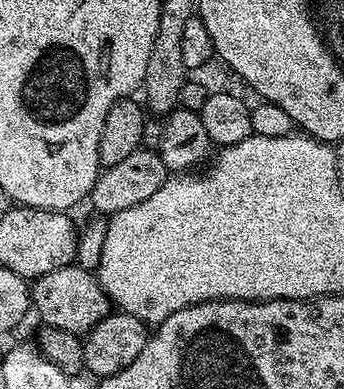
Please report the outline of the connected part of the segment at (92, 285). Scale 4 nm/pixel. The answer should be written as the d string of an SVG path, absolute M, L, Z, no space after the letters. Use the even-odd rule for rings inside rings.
M71 266L52 270L32 284L32 308L47 328L59 328L79 334L89 334L105 316L110 315L112 303L105 290L98 285L97 275L86 268Z

